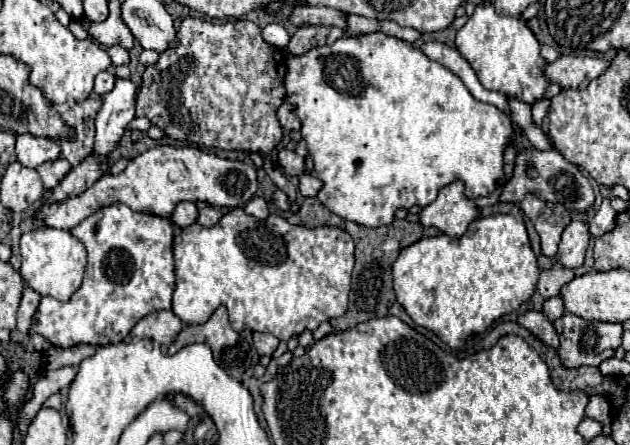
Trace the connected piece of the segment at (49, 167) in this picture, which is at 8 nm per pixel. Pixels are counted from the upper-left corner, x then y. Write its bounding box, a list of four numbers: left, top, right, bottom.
[36,157,72,189]

